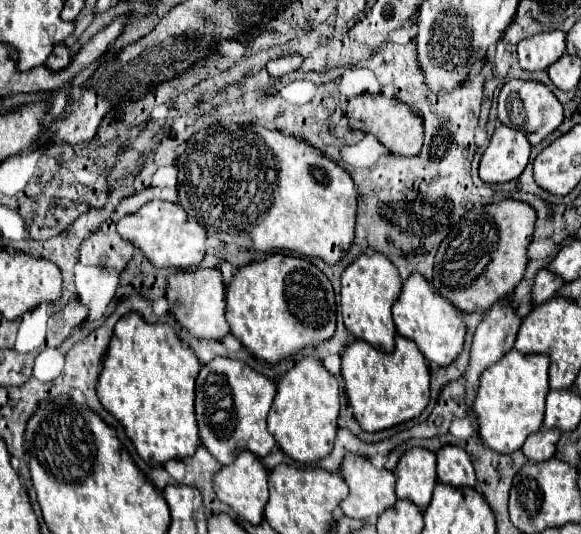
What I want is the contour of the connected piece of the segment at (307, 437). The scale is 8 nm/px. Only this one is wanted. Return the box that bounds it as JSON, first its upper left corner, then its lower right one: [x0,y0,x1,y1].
[268,358,338,462]

